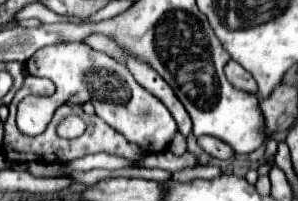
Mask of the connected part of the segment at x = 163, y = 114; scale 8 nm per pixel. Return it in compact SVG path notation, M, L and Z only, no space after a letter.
M58 43L58 45L48 45L48 47L42 47L40 51L36 51L32 55L32 59L28 59L26 63L30 75L36 75L36 77L48 77L56 83L56 93L54 97L48 99L50 103L50 113L64 105L64 103L74 103L74 105L84 105L86 101L94 101L94 107L96 107L96 115L100 119L104 119L112 129L116 129L118 133L122 133L130 143L136 143L140 147L140 151L144 153L160 153L164 149L168 149L168 145L172 143L174 135L178 133L178 127L176 127L176 121L174 117L170 115L170 111L166 109L166 105L154 97L150 91L146 91L134 77L132 73L128 71L128 67L116 59L112 59L110 55L102 53L102 51L94 51L92 47L84 45L84 43Z

